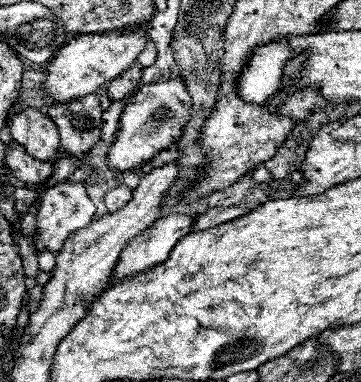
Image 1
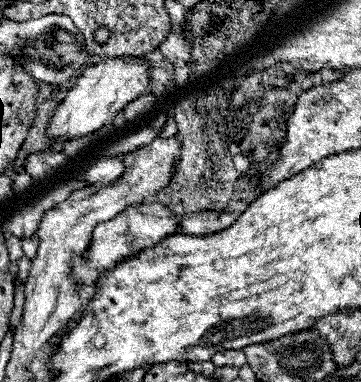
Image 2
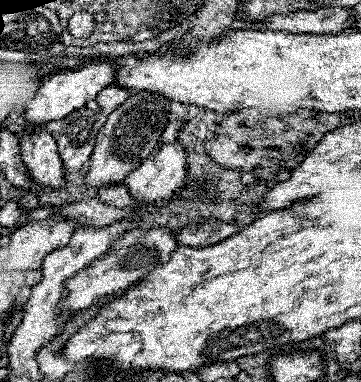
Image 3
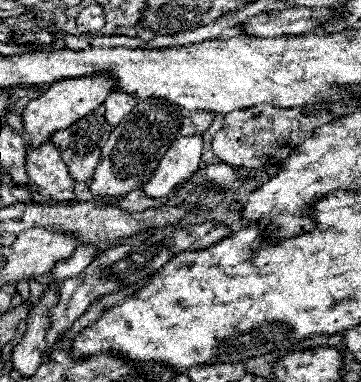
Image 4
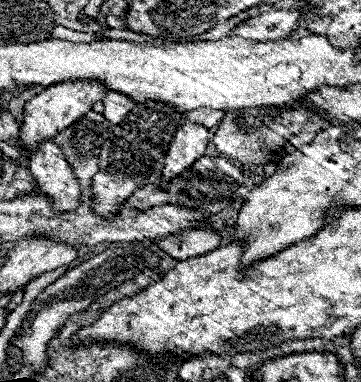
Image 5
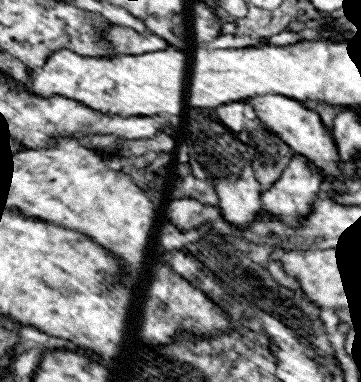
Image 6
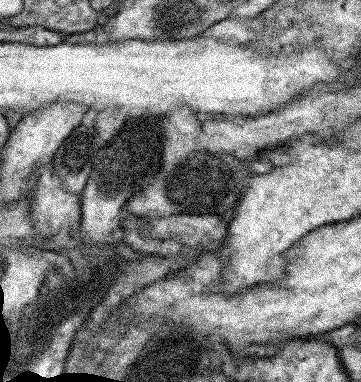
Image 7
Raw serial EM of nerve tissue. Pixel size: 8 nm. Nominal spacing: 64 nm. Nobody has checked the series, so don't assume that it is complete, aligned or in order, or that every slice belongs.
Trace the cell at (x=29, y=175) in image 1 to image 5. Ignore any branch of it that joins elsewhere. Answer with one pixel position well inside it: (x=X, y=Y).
(x=4, y=134)

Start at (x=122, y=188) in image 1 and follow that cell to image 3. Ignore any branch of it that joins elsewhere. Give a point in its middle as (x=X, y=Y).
(x=114, y=196)

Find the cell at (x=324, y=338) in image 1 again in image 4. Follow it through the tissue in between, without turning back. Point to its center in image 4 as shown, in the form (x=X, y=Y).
(x=358, y=340)

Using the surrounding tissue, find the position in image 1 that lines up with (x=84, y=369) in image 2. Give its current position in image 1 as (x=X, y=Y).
(x=87, y=364)

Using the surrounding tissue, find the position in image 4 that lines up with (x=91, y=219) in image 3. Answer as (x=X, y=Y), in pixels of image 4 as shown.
(x=98, y=222)

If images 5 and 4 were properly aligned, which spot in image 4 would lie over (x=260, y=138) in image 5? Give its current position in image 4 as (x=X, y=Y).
(x=258, y=139)

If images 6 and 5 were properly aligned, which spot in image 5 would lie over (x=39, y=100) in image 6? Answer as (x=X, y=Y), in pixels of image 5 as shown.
(x=337, y=91)

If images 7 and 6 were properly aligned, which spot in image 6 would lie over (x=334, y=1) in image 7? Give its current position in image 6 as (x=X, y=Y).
(x=45, y=10)

